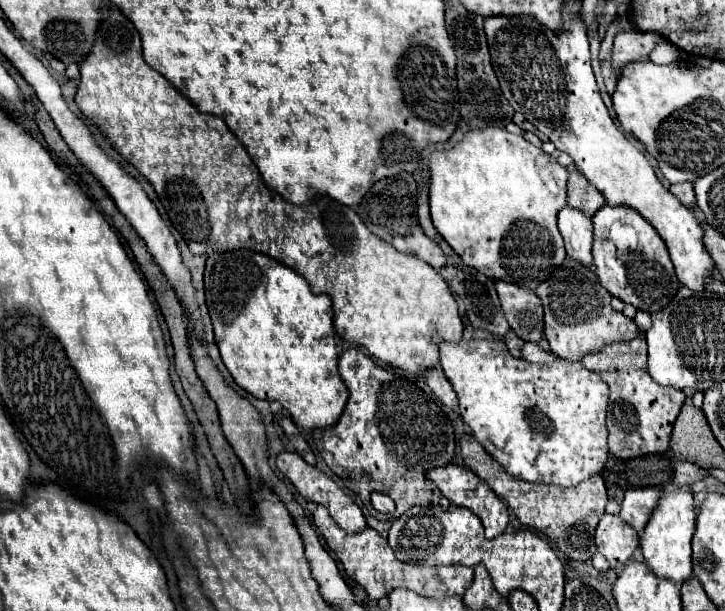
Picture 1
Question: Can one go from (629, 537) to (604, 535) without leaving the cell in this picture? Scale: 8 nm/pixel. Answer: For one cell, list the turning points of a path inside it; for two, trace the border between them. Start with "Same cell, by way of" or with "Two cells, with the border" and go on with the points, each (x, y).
Same cell, by way of (616, 539)

